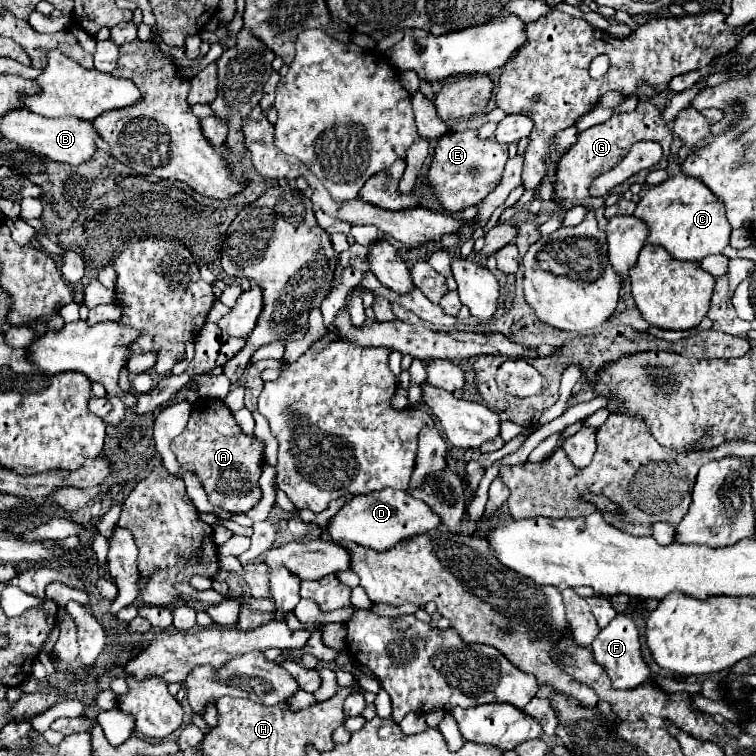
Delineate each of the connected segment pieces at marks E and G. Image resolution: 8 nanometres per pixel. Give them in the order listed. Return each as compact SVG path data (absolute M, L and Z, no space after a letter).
M476 131L446 133L434 147L432 163L426 173L426 187L438 201L440 209L446 213L456 213L466 207L478 205L502 177L504 163L508 159L508 145L490 139L478 139Z
M640 101L638 107L630 113L614 113L606 123L590 127L578 135L578 141L560 157L556 163L556 181L554 181L554 201L562 209L572 209L576 205L586 207L588 211L594 211L604 205L603 197L590 197L588 187L590 183L604 171L616 167L630 151L632 143L636 141L658 141L664 149L664 157L660 161L660 167L666 167L672 133L666 127L666 123L660 119L660 111L650 101Z

